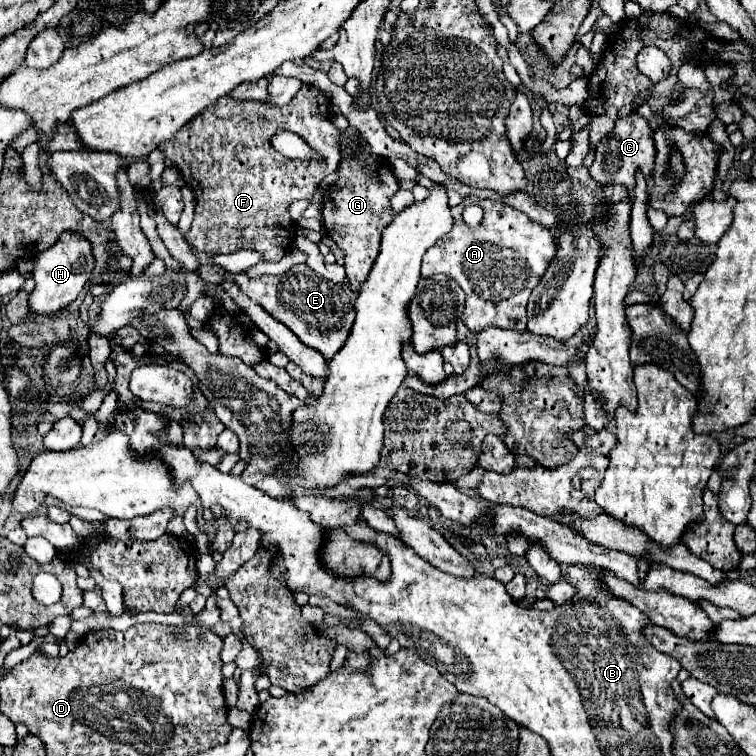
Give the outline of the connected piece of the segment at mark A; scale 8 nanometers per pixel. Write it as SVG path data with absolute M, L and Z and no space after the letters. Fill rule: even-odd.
M474 195L465 196L460 206L452 208L452 216L454 228L424 254L422 276L444 272L462 286L466 292L462 322L472 332L480 332L488 326L524 332L528 296L548 262L556 256L556 236L546 226L532 222L524 212ZM473 204L484 208L484 220L478 228L468 228L462 220L463 209Z

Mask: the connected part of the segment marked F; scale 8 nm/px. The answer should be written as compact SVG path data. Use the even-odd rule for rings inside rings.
M304 86L290 104L286 106L268 106L266 102L256 100L236 100L232 96L220 98L212 110L204 110L198 114L176 138L162 142L158 148L164 152L166 158L174 162L174 166L182 172L186 184L194 190L196 196L196 212L190 232L186 240L198 250L220 250L220 252L236 252L242 248L256 250L264 254L266 260L276 262L290 250L294 238L294 222L288 216L288 206L294 200L310 198L318 186L318 182L336 172L340 164L340 150L338 150L340 130L330 122L330 102L316 90L314 86ZM276 130L292 130L300 134L314 150L324 156L324 162L318 160L290 160L278 154L270 146L270 138Z

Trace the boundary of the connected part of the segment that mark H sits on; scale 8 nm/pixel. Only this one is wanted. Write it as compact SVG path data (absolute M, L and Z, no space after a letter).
M72 230L62 232L58 240L48 250L40 252L34 260L32 276L36 280L36 288L28 300L32 314L52 314L72 304L82 292L84 284L88 282L92 268L94 268L92 244L78 232L72 232Z

